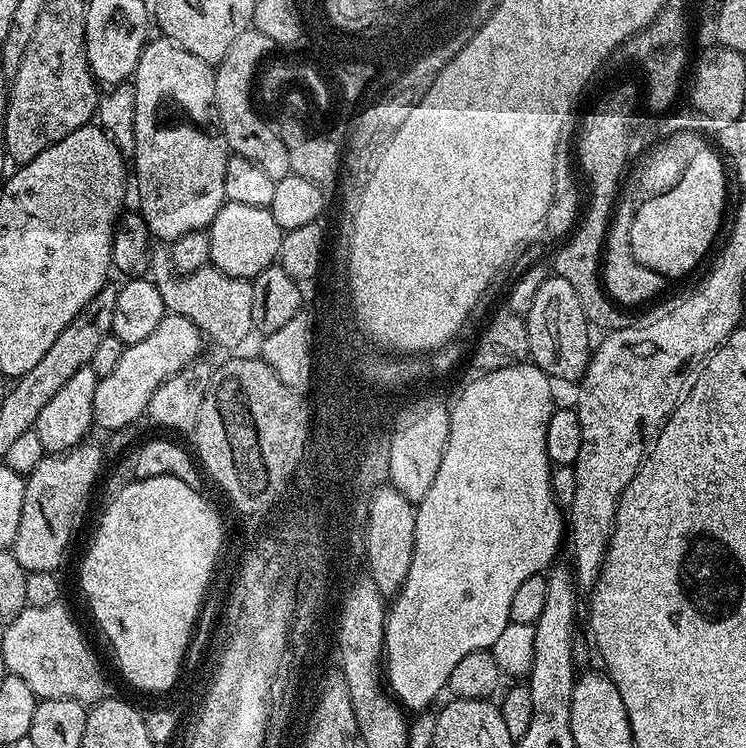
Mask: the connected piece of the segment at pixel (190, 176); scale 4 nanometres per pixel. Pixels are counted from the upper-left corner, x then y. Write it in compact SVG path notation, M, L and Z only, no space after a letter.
M163 38L149 39L144 49L140 52L138 66L134 73L134 87L136 89L134 94L134 138L136 139L136 151L134 153L136 172L134 168L134 180L136 176L136 192L140 195L138 211L143 216L149 233L155 239L157 236L160 240L171 242L182 238L182 234L190 234L191 232L207 229L212 219L218 214L218 210L226 203L222 182L226 175L226 162L230 155L230 149L218 118L218 106L216 105L216 95L214 94L215 81L216 74L213 65L207 64L202 58L198 58L198 54L190 54L190 50L182 50L182 46L178 46L173 40Z

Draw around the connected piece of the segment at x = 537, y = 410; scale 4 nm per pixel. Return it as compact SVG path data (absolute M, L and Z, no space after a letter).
M525 362L523 364L515 364L514 366L506 366L505 368L499 368L493 372L485 372L477 375L477 380L472 380L464 389L460 392L460 397L456 400L456 405L451 405L450 411L452 417L450 418L450 438L448 439L448 445L446 446L446 454L442 458L442 466L438 470L438 474L434 478L433 484L430 485L430 490L426 490L426 498L422 498L416 510L416 525L414 526L414 558L410 558L410 574L406 574L406 582L402 585L399 592L395 593L393 602L391 601L390 607L386 612L386 619L384 621L384 659L382 661L382 676L386 681L386 688L389 693L394 697L397 704L401 709L407 710L412 714L420 714L428 708L436 700L436 695L441 691L442 693L448 687L448 679L450 673L453 672L454 666L458 666L458 661L462 658L466 658L466 654L474 654L475 652L483 652L485 650L491 650L494 646L494 642L498 642L498 637L502 635L502 630L506 630L506 626L510 622L510 602L514 599L514 594L518 591L518 586L522 586L522 582L526 582L526 578L531 576L539 576L545 570L553 567L556 555L560 552L560 543L565 543L566 540L566 520L562 517L561 509L556 507L556 500L552 497L552 491L550 490L550 474L552 468L550 467L550 461L546 454L546 426L550 422L554 411L554 403L552 404L552 387L554 387L553 381L541 370L537 364L531 362Z

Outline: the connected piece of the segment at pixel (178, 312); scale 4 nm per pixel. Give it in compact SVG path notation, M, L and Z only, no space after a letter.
M167 251L151 253L148 272L152 283L158 286L158 294L162 294L165 309L171 315L194 322L194 326L198 326L211 343L213 340L224 348L236 348L248 335L253 335L254 314L250 307L254 299L252 280L230 278L230 274L222 274L211 266L181 274L173 266Z

